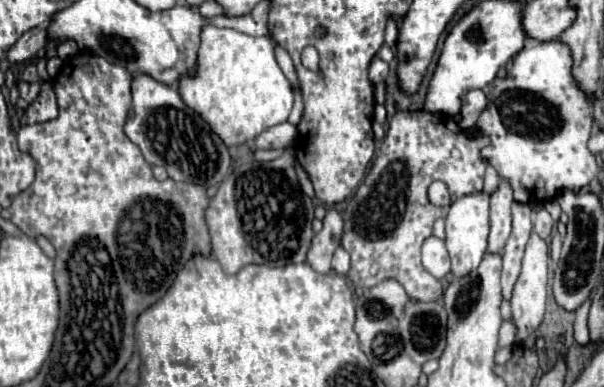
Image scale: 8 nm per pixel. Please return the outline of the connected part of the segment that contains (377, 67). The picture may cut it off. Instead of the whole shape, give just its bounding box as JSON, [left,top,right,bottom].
[369,58,389,84]

